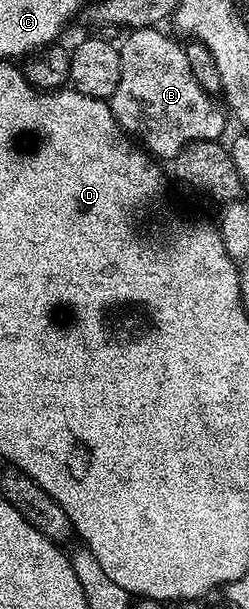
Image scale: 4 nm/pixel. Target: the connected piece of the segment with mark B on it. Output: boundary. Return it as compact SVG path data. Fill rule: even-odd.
M139 27L130 30L125 40L120 40L119 86L115 88L115 93L107 102L115 121L125 130L126 135L136 140L150 156L158 160L171 161L177 156L179 149L183 149L188 143L204 139L220 140L221 134L225 131L227 111L214 96L205 92L203 85L199 85L199 81L195 79L195 73L191 73L191 65L187 62L184 46L180 42L177 44L178 40L172 34L164 35L163 32L164 30L156 27Z

